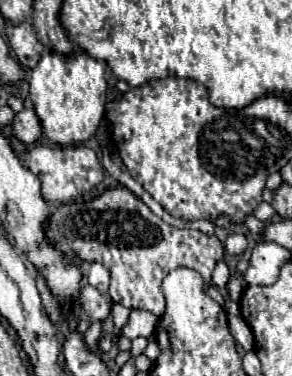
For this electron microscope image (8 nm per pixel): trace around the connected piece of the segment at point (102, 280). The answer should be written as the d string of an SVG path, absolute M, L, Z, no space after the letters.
M94 262L92 266L90 266L90 274L88 274L88 280L90 280L90 284L94 286L94 288L98 288L106 298L110 298L108 296L108 284L110 284L110 272L102 266L102 264L98 264L98 262Z

